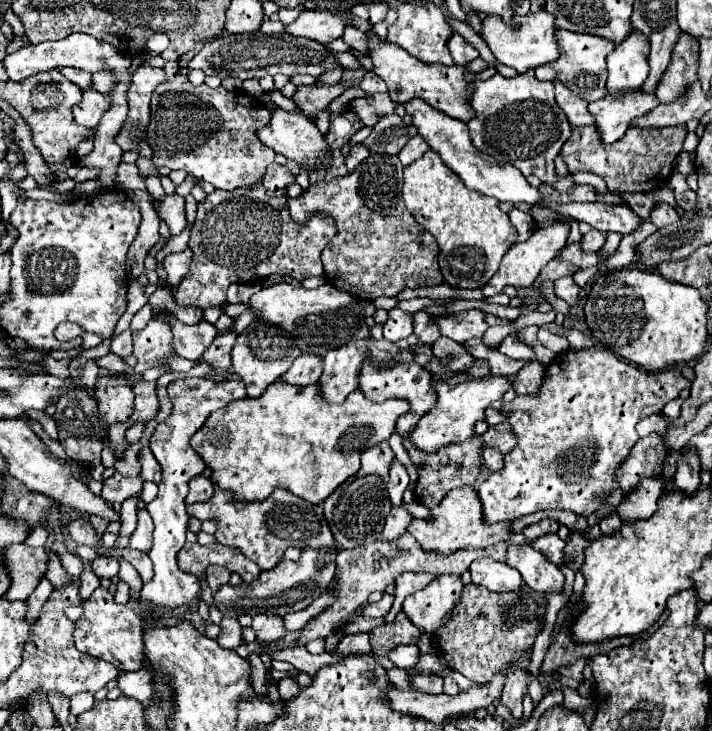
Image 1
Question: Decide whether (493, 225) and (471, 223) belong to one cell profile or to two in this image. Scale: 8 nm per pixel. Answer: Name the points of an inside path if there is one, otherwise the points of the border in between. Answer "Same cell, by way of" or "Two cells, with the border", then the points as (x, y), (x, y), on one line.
Same cell, by way of (482, 226)

